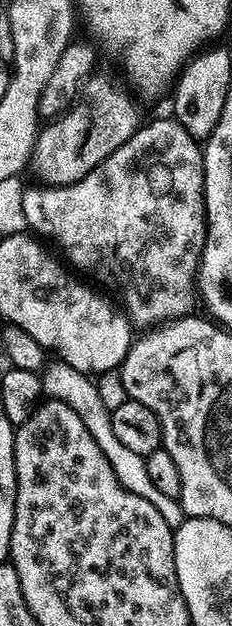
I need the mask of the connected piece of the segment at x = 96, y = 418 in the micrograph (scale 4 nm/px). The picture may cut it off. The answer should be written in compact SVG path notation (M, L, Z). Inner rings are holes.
M58 359L52 360L52 362L52 365L50 362L42 370L42 392L50 400L63 401L73 411L77 411L77 416L81 419L81 423L85 423L85 428L89 431L89 435L93 435L97 447L101 447L101 451L105 451L105 459L109 459L109 467L113 467L113 475L117 475L121 487L133 491L133 495L141 495L141 499L149 499L149 503L153 503L153 507L157 507L157 511L161 511L161 519L165 519L165 523L169 523L171 530L178 529L182 521L185 520L182 505L179 504L176 498L163 494L152 483L149 479L149 471L145 471L147 459L137 455L137 451L129 451L129 447L123 446L117 440L117 435L113 432L113 423L111 422L111 409L109 405L103 402L103 397L99 394L98 387L91 382L94 380L88 374L77 371L77 367L69 367L69 363Z

